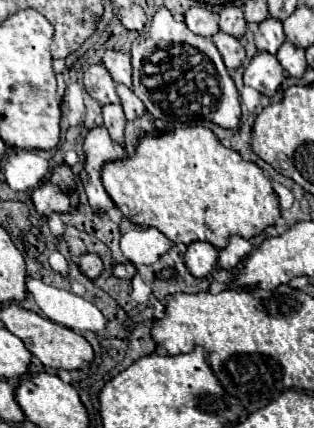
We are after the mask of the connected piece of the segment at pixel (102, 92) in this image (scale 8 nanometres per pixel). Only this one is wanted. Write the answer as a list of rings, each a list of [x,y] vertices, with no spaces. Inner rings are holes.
[[[104,64],[88,66],[88,70],[84,72],[84,86],[86,86],[86,92],[102,104],[108,104],[108,102],[116,104],[118,102],[116,82],[110,78],[110,72],[106,70]]]

